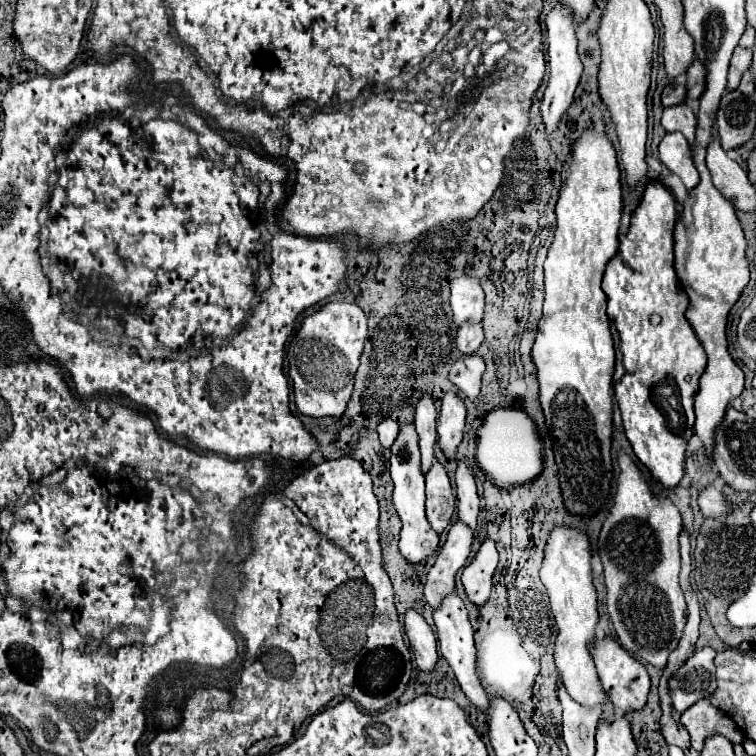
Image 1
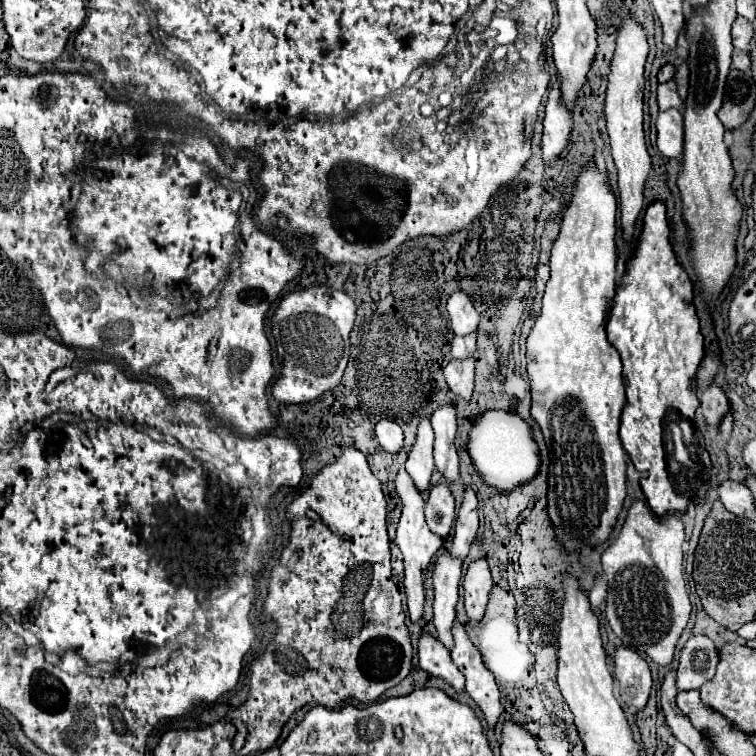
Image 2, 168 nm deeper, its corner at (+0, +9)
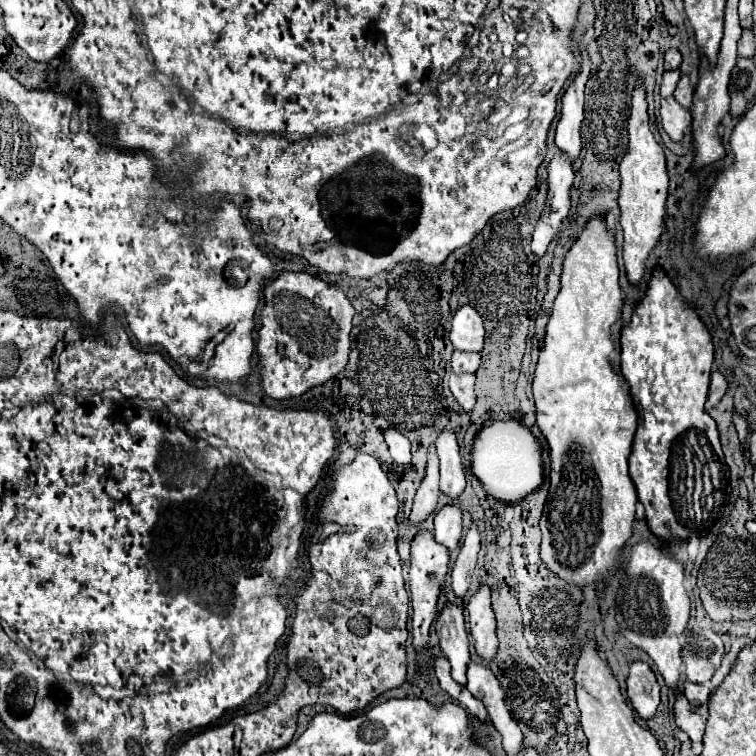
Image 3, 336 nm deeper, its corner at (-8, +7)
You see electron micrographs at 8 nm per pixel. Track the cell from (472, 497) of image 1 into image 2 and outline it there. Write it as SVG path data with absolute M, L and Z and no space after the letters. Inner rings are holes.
M466 488L464 502L462 502L460 512L458 512L454 530L456 532L454 532L450 556L464 560L468 556L470 544L472 544L476 532L478 532L478 498L470 488Z

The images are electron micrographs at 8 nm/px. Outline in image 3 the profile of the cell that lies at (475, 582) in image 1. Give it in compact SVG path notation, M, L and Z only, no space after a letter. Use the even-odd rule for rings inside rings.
M480 584L480 588L472 594L468 600L468 618L470 618L470 634L476 644L476 652L484 660L492 660L498 650L498 638L496 638L496 620L492 612L490 602L490 586Z

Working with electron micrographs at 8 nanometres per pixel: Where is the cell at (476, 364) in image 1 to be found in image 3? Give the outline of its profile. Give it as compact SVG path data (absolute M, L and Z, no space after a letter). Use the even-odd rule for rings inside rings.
M452 374L450 376L450 390L466 412L470 412L476 404L474 382L476 382L476 374Z

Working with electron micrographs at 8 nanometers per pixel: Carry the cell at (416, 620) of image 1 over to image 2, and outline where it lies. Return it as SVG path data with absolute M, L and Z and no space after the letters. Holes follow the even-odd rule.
M422 634L418 642L418 654L420 654L420 668L432 676L442 678L448 682L456 694L464 692L464 676L462 672L452 664L452 656L442 644L438 644L436 638L430 634Z

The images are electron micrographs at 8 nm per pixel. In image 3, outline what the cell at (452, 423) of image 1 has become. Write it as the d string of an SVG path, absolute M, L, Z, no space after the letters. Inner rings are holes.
M452 428L442 430L436 440L436 450L440 456L440 492L450 498L458 498L466 486L466 476L456 432Z

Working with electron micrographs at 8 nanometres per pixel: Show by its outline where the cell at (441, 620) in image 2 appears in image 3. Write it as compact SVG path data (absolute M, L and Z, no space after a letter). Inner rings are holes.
M446 604L436 620L436 634L440 638L442 654L452 664L452 678L458 684L466 684L466 666L470 662L468 634L464 626L462 608L456 604Z

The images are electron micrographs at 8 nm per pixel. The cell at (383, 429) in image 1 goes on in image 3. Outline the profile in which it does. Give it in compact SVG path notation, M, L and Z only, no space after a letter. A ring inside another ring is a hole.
M394 428L386 430L384 438L386 438L386 444L390 448L390 456L394 458L394 462L396 464L408 464L410 462L410 440Z

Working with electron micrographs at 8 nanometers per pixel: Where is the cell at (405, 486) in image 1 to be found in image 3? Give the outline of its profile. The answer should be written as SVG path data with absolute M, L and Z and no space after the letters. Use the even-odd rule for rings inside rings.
M418 530L418 534L412 538L412 554L410 554L410 602L412 602L412 636L420 664L424 664L426 660L424 648L430 638L430 624L436 616L436 604L446 572L448 572L448 550L438 542L434 542L434 534L430 530Z

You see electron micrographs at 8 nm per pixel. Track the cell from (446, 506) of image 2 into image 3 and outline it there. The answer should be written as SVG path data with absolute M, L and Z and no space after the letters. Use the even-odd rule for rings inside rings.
M446 504L434 514L434 538L450 552L458 546L462 536L462 510L456 504Z

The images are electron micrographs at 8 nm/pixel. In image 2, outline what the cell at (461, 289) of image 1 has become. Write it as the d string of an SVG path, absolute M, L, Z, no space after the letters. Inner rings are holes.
M452 292L452 296L448 298L448 314L450 314L450 326L454 330L454 334L458 336L466 336L476 332L478 326L478 312L474 310L470 298L464 292Z

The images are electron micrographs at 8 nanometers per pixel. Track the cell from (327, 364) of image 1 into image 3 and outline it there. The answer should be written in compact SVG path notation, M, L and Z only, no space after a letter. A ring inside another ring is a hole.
M282 272L278 278L266 284L264 300L266 306L262 310L262 328L258 332L258 354L262 366L262 388L270 398L286 400L302 396L310 388L328 382L346 368L354 308L340 288L326 284L306 272Z

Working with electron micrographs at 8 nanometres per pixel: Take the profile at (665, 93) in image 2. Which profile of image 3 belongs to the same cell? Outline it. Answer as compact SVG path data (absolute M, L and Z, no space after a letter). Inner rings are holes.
M670 70L670 72L664 72L662 86L660 86L660 94L662 94L662 98L670 98L670 96L674 94L678 80L680 80L680 70Z

